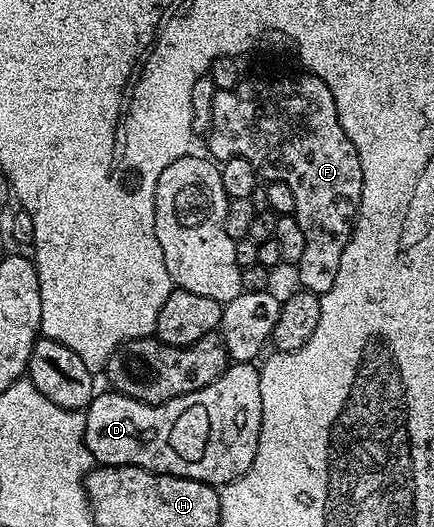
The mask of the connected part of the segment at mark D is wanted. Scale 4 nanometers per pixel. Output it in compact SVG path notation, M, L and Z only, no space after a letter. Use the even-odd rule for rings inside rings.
M231 362L224 374L213 384L201 388L197 392L183 394L179 398L174 398L168 402L158 402L151 406L148 402L138 402L124 394L114 392L96 393L95 399L87 405L85 411L85 428L83 429L83 439L89 448L89 452L94 456L99 466L140 466L146 470L152 470L154 474L172 474L178 478L188 478L198 482L207 482L210 486L222 488L233 480L245 476L257 456L257 444L259 443L259 429L261 428L261 380L259 379L259 366L249 362Z

